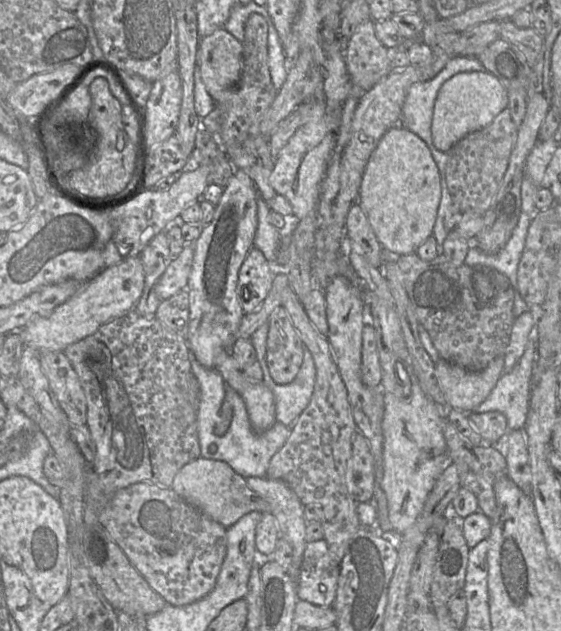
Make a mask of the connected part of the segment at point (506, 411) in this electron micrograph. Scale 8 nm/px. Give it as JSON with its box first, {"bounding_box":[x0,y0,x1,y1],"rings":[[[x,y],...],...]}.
{"bounding_box":[473,332,537,431],"rings":[[[534,332],[530,337],[525,351],[518,363],[509,372],[503,372],[488,397],[477,406],[473,412],[484,413],[498,411],[507,419],[509,431],[523,429],[526,424],[531,398],[532,374],[537,354],[537,335]]]}

